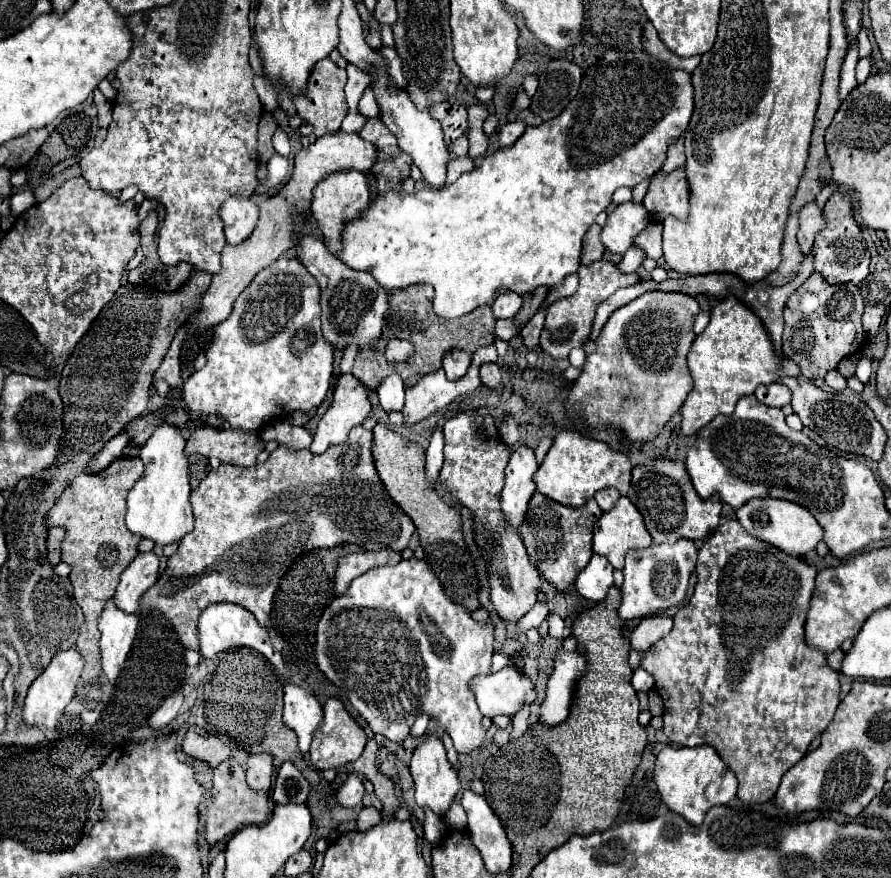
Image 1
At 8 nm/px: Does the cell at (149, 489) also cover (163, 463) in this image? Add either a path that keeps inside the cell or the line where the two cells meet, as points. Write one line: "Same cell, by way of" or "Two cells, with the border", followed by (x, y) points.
Same cell, by way of (164, 477)

